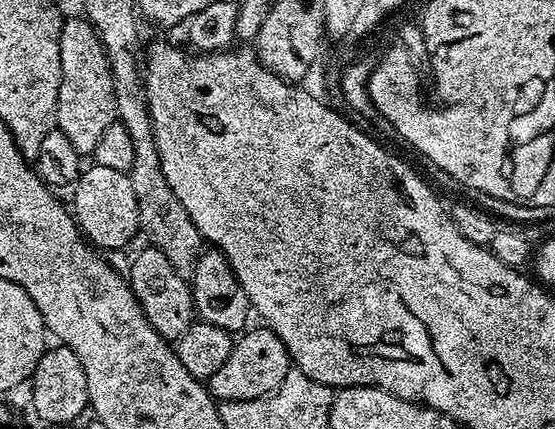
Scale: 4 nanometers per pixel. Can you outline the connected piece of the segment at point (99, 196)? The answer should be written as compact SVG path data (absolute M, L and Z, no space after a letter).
M94 163L90 168L83 170L73 184L74 203L72 202L72 214L78 220L83 234L99 249L106 247L126 247L134 239L134 234L139 234L140 224L138 221L138 201L136 189L132 187L129 174L116 169L104 169L104 165Z

